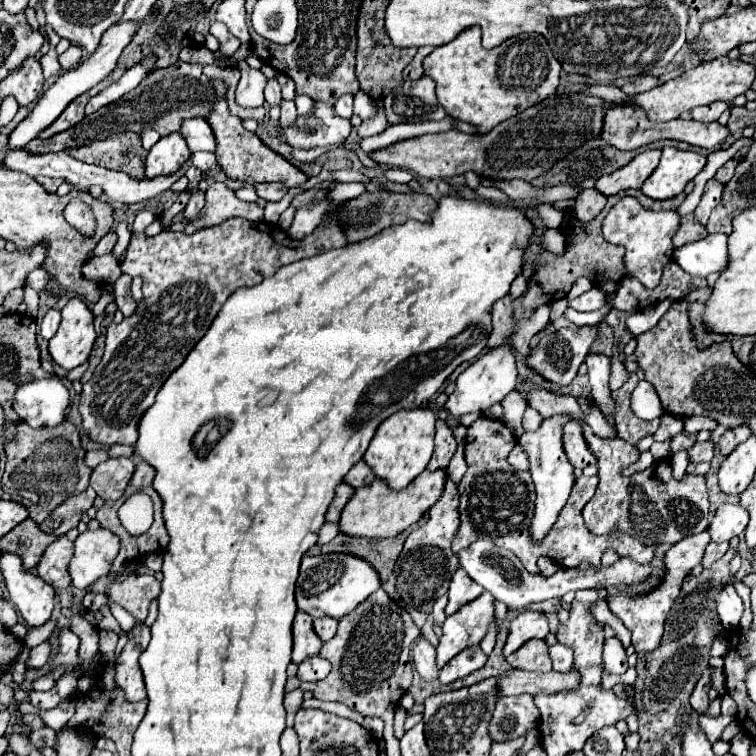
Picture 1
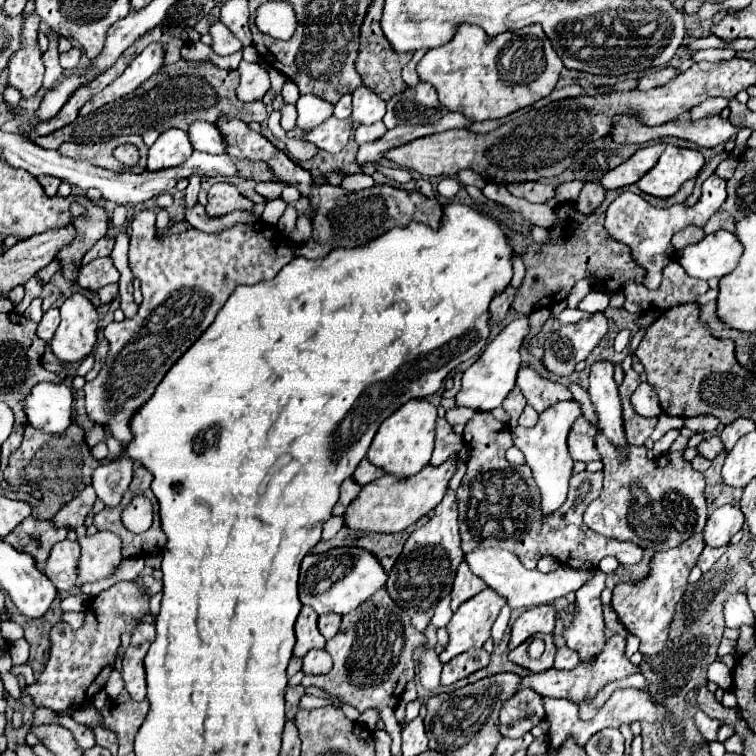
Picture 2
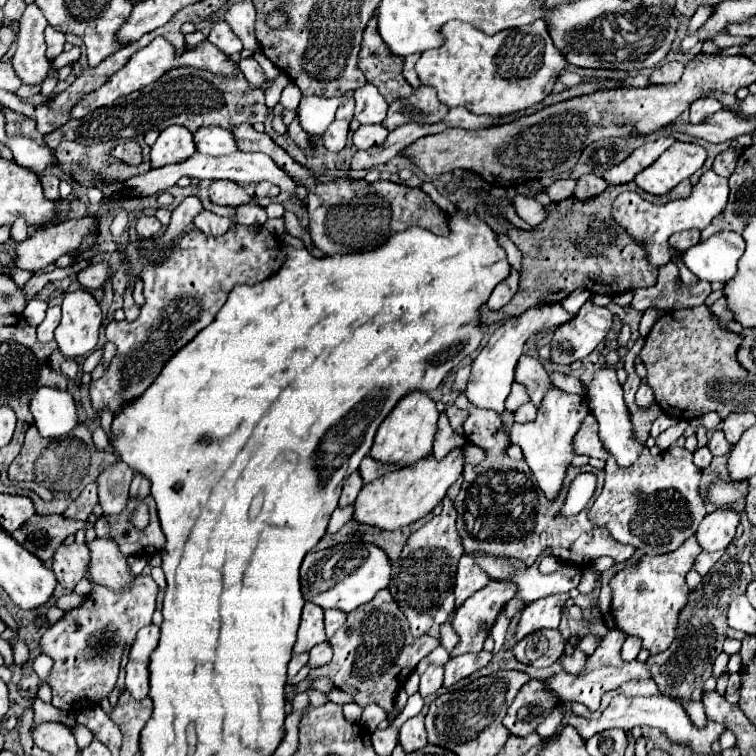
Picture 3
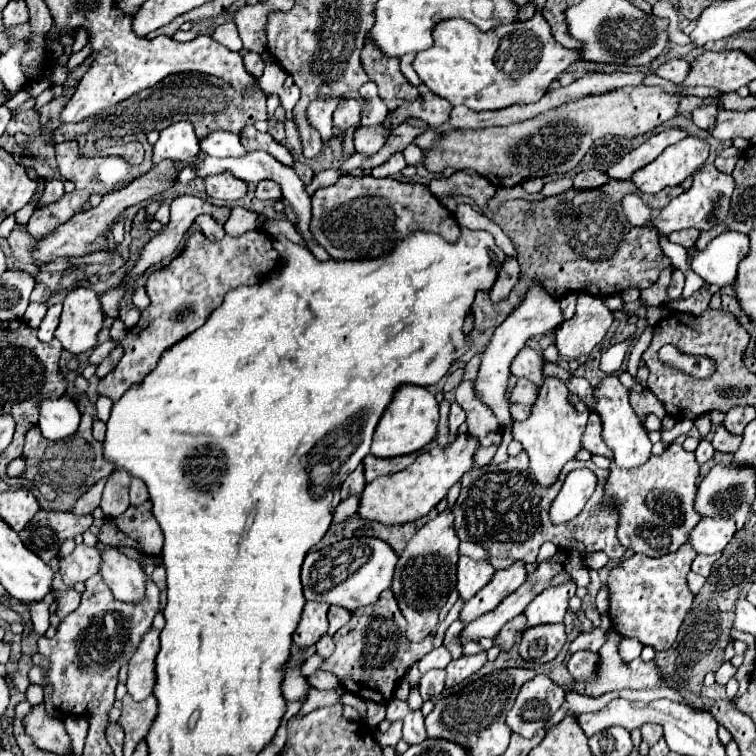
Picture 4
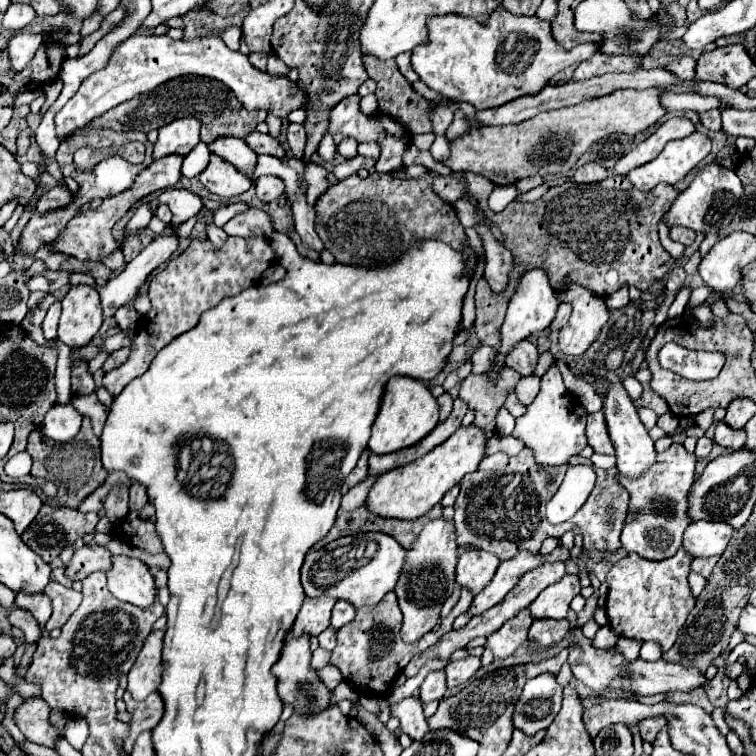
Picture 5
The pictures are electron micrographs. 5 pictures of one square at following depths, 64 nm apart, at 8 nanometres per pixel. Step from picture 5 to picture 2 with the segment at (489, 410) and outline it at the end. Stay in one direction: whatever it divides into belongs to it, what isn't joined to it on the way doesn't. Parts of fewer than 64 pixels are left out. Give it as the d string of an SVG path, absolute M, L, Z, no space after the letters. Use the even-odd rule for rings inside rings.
M476 412L474 418L464 428L464 440L470 446L472 454L468 458L468 470L462 478L458 496L460 510L460 536L462 536L462 552L470 552L476 544L488 544L488 548L508 548L514 552L520 562L534 570L540 556L554 556L560 564L576 566L576 568L598 568L598 562L604 556L616 556L620 564L638 564L644 556L644 550L634 542L610 540L596 532L590 532L582 522L584 508L600 494L602 488L602 472L580 472L570 480L568 502L560 506L548 520L540 520L540 492L532 480L532 472L528 466L514 466L506 460L506 450L512 446L512 436L508 424L498 422L490 412ZM590 482L588 496L574 506L578 488Z

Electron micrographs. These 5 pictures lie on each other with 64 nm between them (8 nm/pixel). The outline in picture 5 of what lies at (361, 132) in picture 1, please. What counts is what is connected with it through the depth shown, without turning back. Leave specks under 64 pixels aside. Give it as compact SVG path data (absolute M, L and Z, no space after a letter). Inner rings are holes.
M360 142L358 144L358 154L366 158L378 158L380 156L380 146L378 142Z

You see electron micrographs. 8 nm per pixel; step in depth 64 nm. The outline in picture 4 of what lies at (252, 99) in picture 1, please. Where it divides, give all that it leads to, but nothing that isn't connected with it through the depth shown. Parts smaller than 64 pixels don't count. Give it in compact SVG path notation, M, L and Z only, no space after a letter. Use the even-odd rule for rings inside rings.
M246 54L244 56L244 68L246 68L246 72L250 74L250 76L254 76L254 78L260 78L262 76L262 68L264 68L264 62L262 62L262 58L258 56L258 54Z

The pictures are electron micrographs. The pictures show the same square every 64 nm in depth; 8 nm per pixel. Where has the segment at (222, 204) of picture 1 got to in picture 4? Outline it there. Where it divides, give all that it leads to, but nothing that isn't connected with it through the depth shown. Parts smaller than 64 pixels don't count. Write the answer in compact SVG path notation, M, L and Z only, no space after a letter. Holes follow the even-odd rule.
M208 176L206 178L206 192L218 200L240 200L246 196L248 186L234 176Z

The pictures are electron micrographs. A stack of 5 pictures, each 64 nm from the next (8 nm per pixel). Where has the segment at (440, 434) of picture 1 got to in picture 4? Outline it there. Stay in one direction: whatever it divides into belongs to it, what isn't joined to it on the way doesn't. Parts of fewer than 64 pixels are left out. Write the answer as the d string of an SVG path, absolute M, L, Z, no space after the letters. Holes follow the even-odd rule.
M442 400L442 404L440 404L440 424L438 424L438 436L436 436L436 442L438 442L440 448L446 448L448 444L452 444L456 440L456 436L448 432L448 410L450 410L450 402Z

